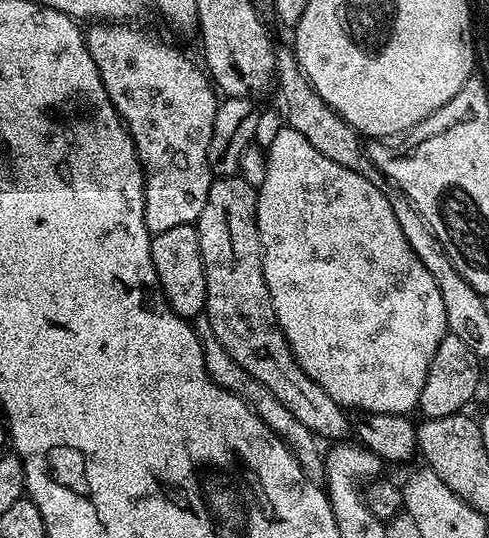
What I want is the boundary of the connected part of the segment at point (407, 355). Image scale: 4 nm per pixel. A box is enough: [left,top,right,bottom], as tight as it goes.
[255,127,448,415]

